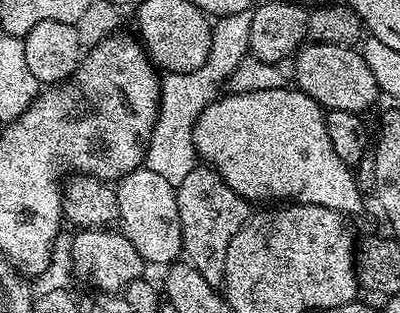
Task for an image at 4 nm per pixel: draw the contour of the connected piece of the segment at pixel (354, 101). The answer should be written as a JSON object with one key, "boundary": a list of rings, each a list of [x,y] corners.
{"boundary":[[[310,42],[296,52],[296,59],[297,64],[293,67],[297,74],[296,86],[311,96],[322,109],[365,113],[377,97],[379,98],[374,74],[367,67],[362,52],[352,46]]]}

